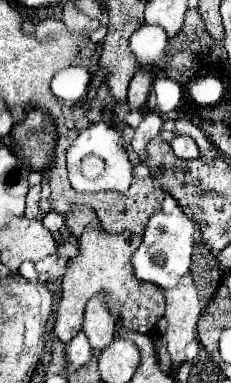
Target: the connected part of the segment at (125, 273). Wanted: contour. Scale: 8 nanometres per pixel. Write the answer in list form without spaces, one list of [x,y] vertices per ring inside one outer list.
[[[94,219],[80,237],[80,253],[76,259],[68,263],[68,269],[62,277],[62,299],[56,313],[54,333],[62,343],[68,343],[82,327],[82,315],[88,299],[96,293],[108,295],[108,307],[114,317],[118,317],[118,323],[124,323],[126,327],[148,333],[156,327],[156,321],[164,315],[164,295],[162,289],[154,283],[144,283],[136,279],[134,267],[132,267],[132,255],[136,247],[140,247],[142,235],[124,231],[124,233],[108,233],[100,229],[100,221]]]

